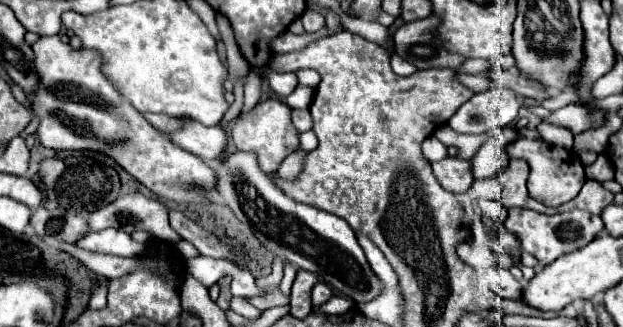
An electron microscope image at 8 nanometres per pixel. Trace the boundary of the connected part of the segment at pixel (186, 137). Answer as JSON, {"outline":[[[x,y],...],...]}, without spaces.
{"outline":[[[190,119],[178,133],[170,133],[170,139],[210,163],[218,161],[228,145],[228,135],[222,127],[206,127],[194,119]]]}

